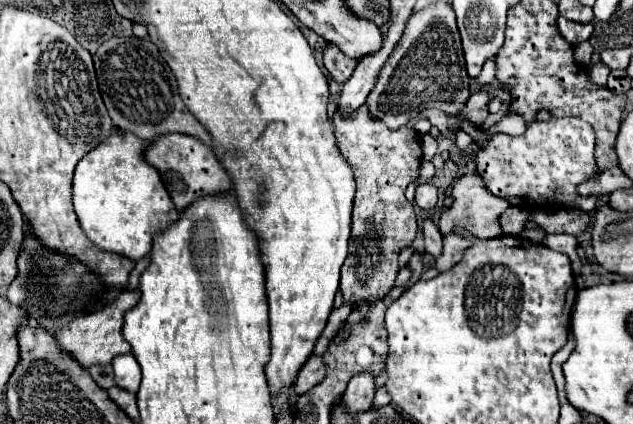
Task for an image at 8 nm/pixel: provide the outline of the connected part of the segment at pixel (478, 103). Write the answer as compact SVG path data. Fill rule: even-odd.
M476 92L468 98L466 106L464 106L464 120L468 120L472 126L482 126L482 122L486 120L488 116L488 110L486 110L486 104L492 96L486 94L486 92Z

